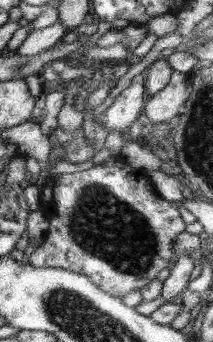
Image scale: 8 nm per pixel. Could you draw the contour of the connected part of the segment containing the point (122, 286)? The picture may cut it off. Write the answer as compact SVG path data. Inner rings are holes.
M110 156L104 162L79 172L51 174L48 179L46 179L46 183L42 186L40 192L42 211L48 219L49 227L46 229L44 242L31 253L29 263L36 267L62 268L64 270L82 273L92 279L94 284L98 285L102 291L108 293L109 296L114 298L122 299L125 295L128 295L129 292L135 289L140 290L140 288L156 279L156 275L160 272L160 270L169 268L168 264L170 264L170 259L174 252L173 246L175 238L178 234L180 234L180 232L185 231L186 224L180 216L180 212L176 207L171 206L167 200L164 200L162 197L157 195L147 172L135 169L121 157Z

